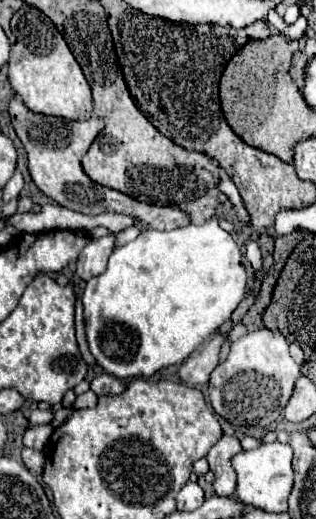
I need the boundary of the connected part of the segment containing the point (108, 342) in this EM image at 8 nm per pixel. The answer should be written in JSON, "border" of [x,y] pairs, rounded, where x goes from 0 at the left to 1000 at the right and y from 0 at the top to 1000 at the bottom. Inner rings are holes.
{"border":[[[696,376],[690,410],[646,434],[601,430],[595,437],[544,445],[449,445],[424,464],[354,484],[342,518],[323,530],[272,541],[259,565],[272,653],[285,680],[335,719],[373,730],[475,726],[532,703],[576,699],[646,653],[722,618],[759,588],[778,568],[778,518],[759,476],[728,449],[690,434],[709,383],[715,376]]]}

